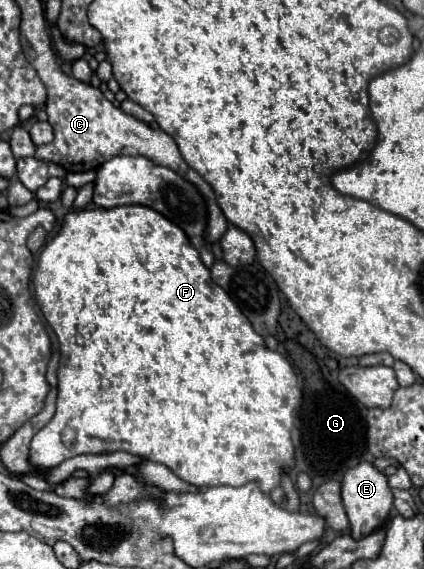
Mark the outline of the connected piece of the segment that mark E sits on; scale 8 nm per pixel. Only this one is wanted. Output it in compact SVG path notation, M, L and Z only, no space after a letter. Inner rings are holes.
M361 461L355 467L345 471L343 481L341 481L341 497L343 497L343 505L351 523L351 535L355 539L361 539L369 535L371 531L375 531L377 527L385 525L393 509L393 493L387 483L387 477L369 461Z

